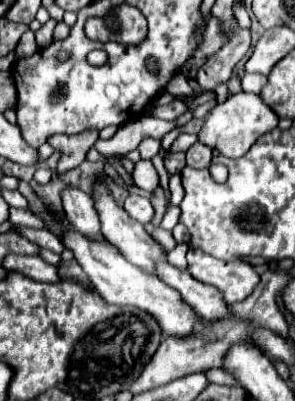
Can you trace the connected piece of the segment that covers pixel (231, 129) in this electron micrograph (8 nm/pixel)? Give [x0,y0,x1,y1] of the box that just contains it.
[199,92,279,158]

